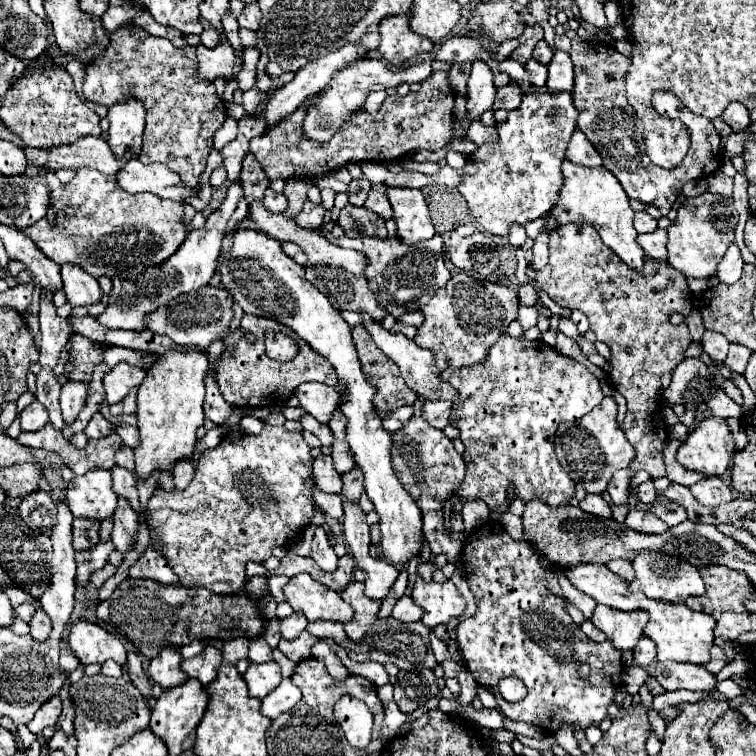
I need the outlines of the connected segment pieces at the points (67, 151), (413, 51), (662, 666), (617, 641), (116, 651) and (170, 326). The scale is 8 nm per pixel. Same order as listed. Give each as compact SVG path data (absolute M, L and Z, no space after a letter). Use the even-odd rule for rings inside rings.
M82 137L80 141L72 145L60 145L56 149L34 149L26 147L28 157L28 169L24 175L34 177L38 171L44 169L82 169L92 167L104 175L114 175L118 169L122 169L130 161L130 153L124 157L114 157L108 143L100 137Z
M392 15L384 17L380 21L380 55L390 65L400 67L402 63L410 61L412 57L420 53L430 53L434 49L434 43L416 35L408 25L408 15Z
M656 663L654 677L666 691L676 689L690 689L690 691L714 691L716 689L716 675L706 671L700 665L692 663Z
M598 605L592 617L592 623L608 637L608 641L620 651L632 651L638 639L644 635L644 625L648 623L648 613L642 609L636 611L618 611L604 605Z
M78 619L72 623L68 645L72 653L80 659L82 665L88 663L104 663L108 659L124 665L126 663L126 649L124 645L108 633L104 627L90 623L86 619Z
M202 287L186 295L180 295L176 297L176 301L168 301L168 305L144 317L144 325L150 331L158 335L168 335L178 345L194 345L202 349L206 349L214 339L222 337L222 333L228 331L230 321L232 321L232 295L226 289L214 287Z

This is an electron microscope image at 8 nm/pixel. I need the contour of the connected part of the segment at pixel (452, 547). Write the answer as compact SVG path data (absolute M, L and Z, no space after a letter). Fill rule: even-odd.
M418 397L412 405L414 415L408 425L392 435L392 467L404 489L408 489L410 497L422 511L424 539L428 541L432 555L446 555L448 559L452 559L460 555L462 543L452 539L448 529L444 527L444 501L454 495L454 491L460 487L460 481L464 481L466 465L462 455L456 453L452 441L422 419L422 405L424 397Z

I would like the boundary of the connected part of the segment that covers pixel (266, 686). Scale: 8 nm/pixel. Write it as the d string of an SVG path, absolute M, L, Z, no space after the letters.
M268 661L268 663L252 663L248 667L248 671L244 673L244 679L248 683L248 689L250 689L250 697L266 697L272 689L276 689L282 681L280 677L280 667L274 663L274 661Z

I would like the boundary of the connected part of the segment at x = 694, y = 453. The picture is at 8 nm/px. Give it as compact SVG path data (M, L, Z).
M706 417L680 445L676 459L686 469L706 475L722 475L736 451L734 437L724 417Z

